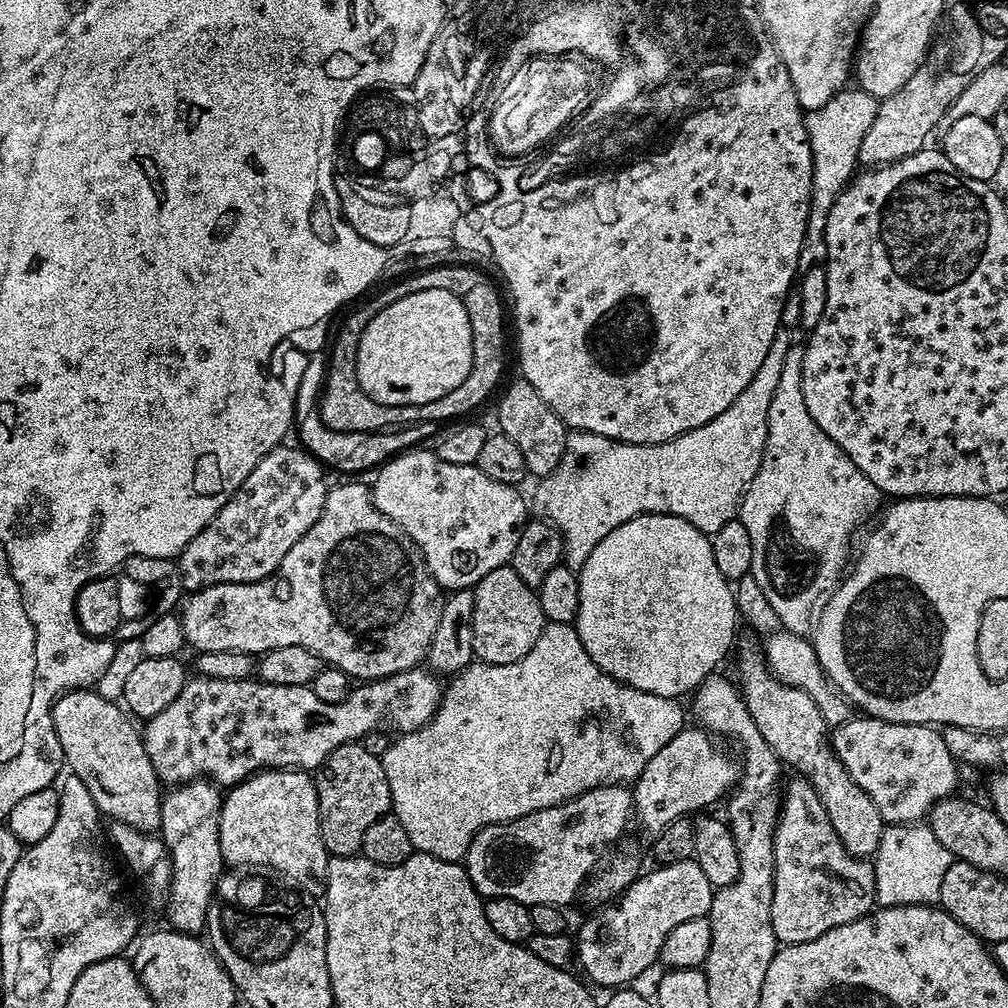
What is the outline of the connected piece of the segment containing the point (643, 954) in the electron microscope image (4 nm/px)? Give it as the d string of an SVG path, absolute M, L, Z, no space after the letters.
M695 859L661 864L653 869L653 872L645 871L637 876L636 881L625 892L621 892L612 903L597 907L593 911L596 913L581 926L580 933L575 933L575 963L580 963L581 970L585 972L583 975L589 981L592 979L594 983L608 988L607 990L631 985L632 980L642 970L660 960L660 947L666 942L674 926L682 926L682 922L690 922L690 918L707 916L712 905L713 893L702 874L702 866L698 866Z

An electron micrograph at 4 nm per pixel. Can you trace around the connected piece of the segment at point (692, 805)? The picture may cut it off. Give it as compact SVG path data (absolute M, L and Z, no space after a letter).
M685 726L658 750L658 754L654 754L654 758L650 758L650 762L646 762L631 793L635 819L640 819L641 826L649 828L649 833L655 834L670 826L670 822L711 809L708 808L711 804L720 799L721 803L735 788L737 757L720 748L719 743L721 741L713 733L699 726Z

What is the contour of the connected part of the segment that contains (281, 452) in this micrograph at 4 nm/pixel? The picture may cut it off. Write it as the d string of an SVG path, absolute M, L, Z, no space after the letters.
M288 447L270 450L270 454L266 454L262 462L258 462L258 466L246 474L246 482L238 486L226 506L222 506L211 522L181 550L178 557L181 577L208 576L204 578L215 578L220 582L247 582L266 578L280 565L282 558L286 558L290 546L294 546L294 542L298 542L298 538L302 538L302 534L306 534L310 526L318 522L329 490L329 485L324 484L325 469L303 447Z

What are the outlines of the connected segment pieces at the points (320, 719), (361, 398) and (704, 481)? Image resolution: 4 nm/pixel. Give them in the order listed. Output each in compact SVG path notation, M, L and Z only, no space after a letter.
M424 666L361 683L337 704L322 702L311 686L274 686L259 678L223 680L197 675L195 679L189 679L182 694L178 694L162 714L147 721L142 728L146 754L150 754L150 762L164 786L179 786L201 778L207 778L217 786L235 786L265 770L316 770L330 753L338 750L338 746L363 741L364 737L379 729L376 728L379 724L393 728L396 734L426 726L438 710L442 695L441 677Z
M351 355L336 356L326 364L326 375L320 390L320 417L330 430L343 432L382 432L395 429L397 426L408 426L412 420L452 420L459 421L467 412L472 412L492 391L501 387L500 379L505 375L506 368L472 368L466 374L466 382L462 386L454 386L450 394L442 394L429 404L411 404L410 406L386 406L382 402L374 402L362 390L356 377L356 362Z
M778 338L770 346L770 350L766 354L766 358L762 362L762 366L758 366L758 374L754 374L754 378L750 378L750 386L746 386L746 390L742 390L742 394L738 394L738 398L731 403L730 407L718 414L718 417L711 419L705 426L698 427L697 430L687 431L686 434L680 435L670 442L658 444L630 444L622 443L619 440L606 438L604 435L590 434L589 432L573 431L569 433L567 438L566 450L563 452L562 462L557 466L556 470L550 475L543 477L539 481L540 484L533 494L532 500L530 496L530 504L534 509L535 515L539 519L546 520L554 525L560 531L564 538L564 558L563 567L568 568L571 572L579 573L580 568L585 565L586 558L590 556L594 546L610 534L611 530L617 529L624 522L628 522L630 518L638 517L643 513L665 513L668 516L685 518L696 529L700 529L706 534L717 532L726 524L726 522L735 519L739 515L740 500L748 488L750 482L753 481L754 475L758 472L758 466L761 465L762 454L764 453L765 440L768 437L768 422L770 401L774 398L774 390L778 390L778 378L782 378L782 365L786 363L786 354L790 350L793 341L786 338Z

